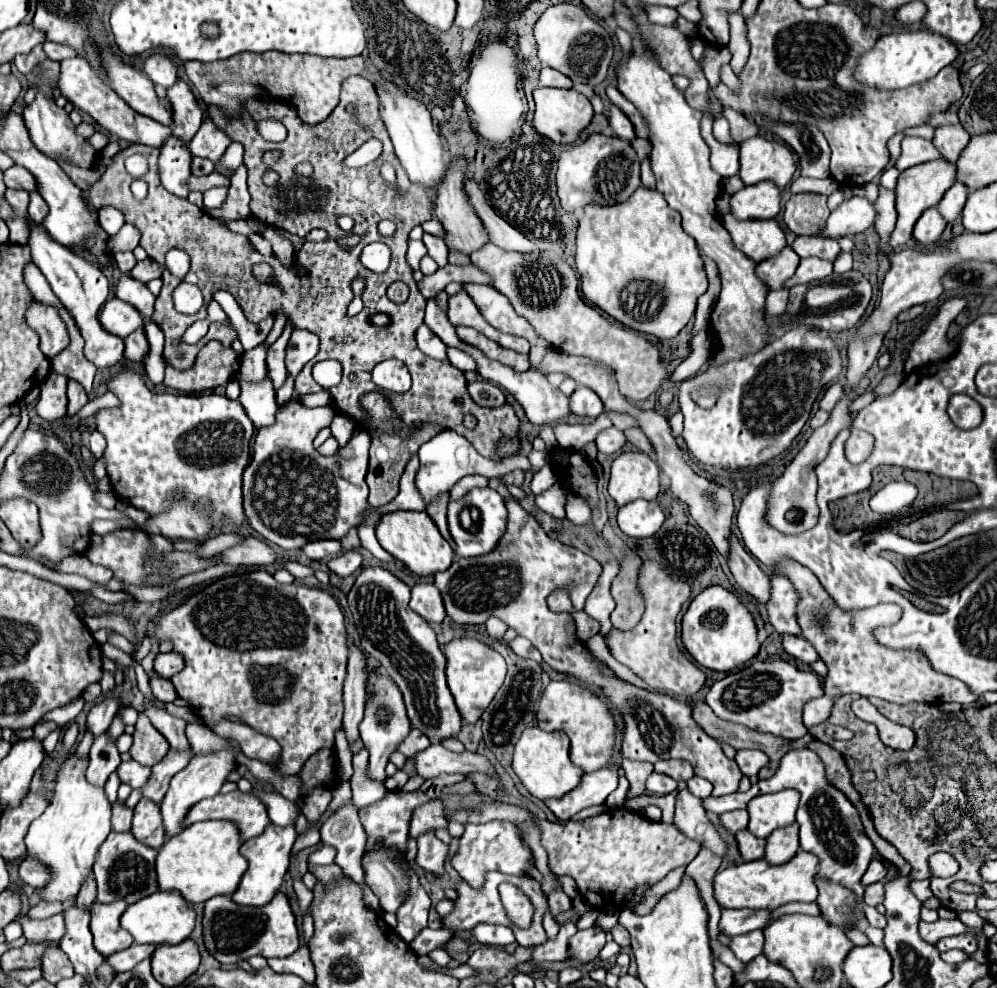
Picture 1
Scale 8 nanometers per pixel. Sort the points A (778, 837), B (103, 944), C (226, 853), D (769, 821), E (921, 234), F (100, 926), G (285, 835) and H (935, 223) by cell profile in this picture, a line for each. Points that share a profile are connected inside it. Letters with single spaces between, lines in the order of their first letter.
A
B F
C
D
E H
G

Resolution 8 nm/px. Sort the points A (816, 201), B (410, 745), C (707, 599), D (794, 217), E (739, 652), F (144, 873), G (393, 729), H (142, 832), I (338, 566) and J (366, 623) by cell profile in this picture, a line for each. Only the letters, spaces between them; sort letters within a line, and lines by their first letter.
A D
B
C E
F
G
H
I
J

